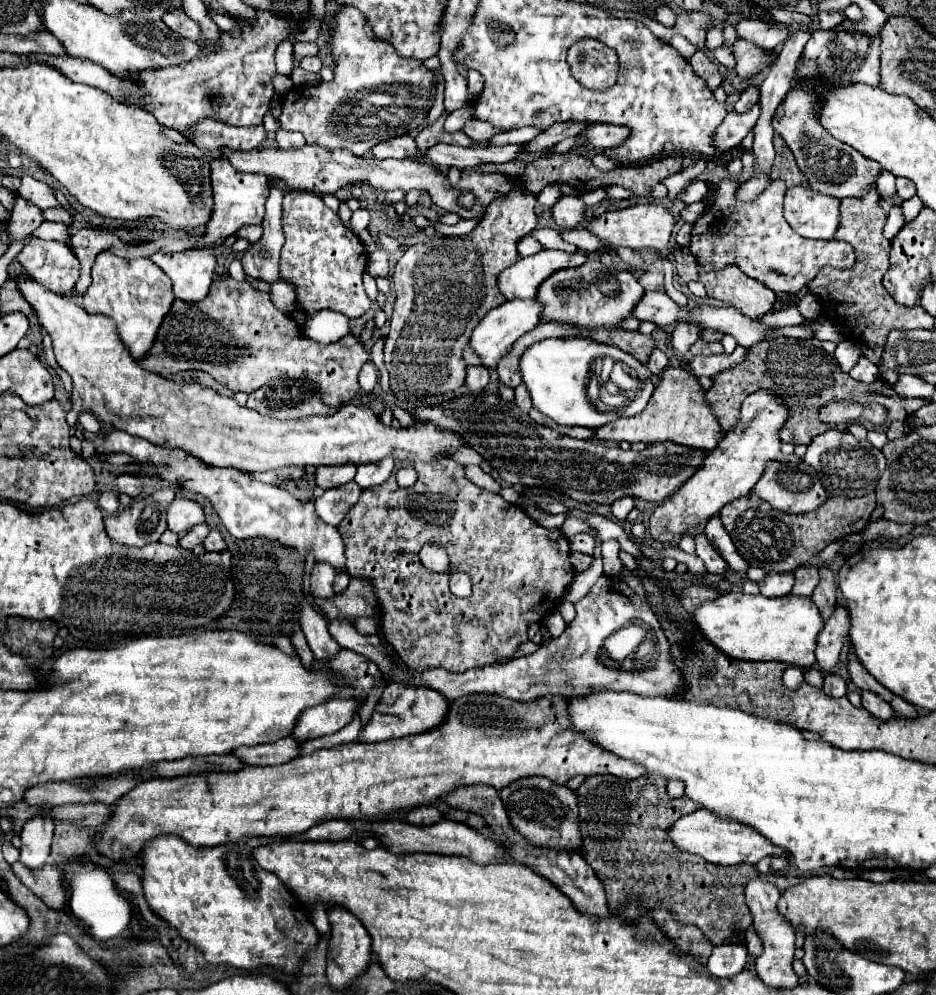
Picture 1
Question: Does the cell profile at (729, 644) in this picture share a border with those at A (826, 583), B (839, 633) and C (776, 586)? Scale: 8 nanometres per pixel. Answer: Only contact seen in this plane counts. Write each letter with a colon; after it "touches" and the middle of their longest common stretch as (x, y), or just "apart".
A: touches (817, 608)
B: touches (815, 643)
C: touches (774, 597)

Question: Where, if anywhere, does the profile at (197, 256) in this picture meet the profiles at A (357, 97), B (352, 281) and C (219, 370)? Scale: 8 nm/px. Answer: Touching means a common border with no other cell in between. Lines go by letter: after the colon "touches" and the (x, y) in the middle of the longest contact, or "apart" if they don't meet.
A: apart
B: apart
C: touches (201, 299)

